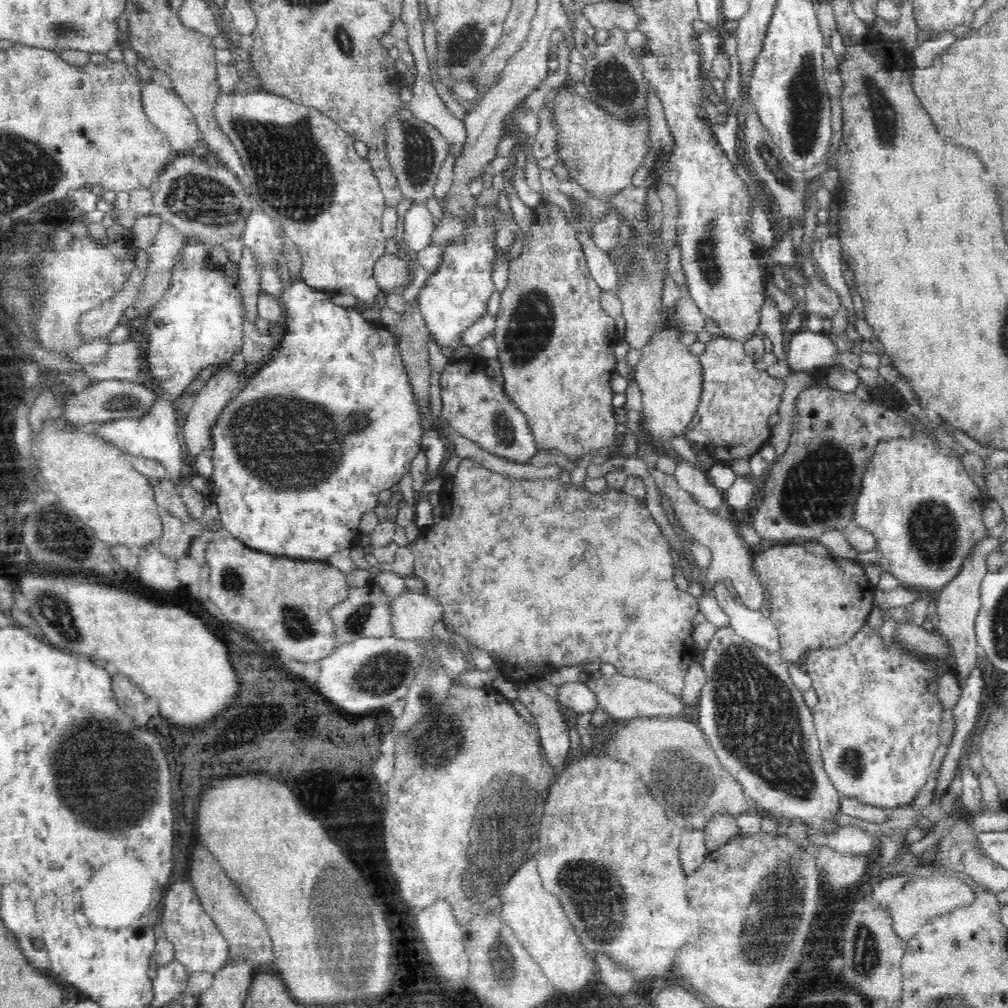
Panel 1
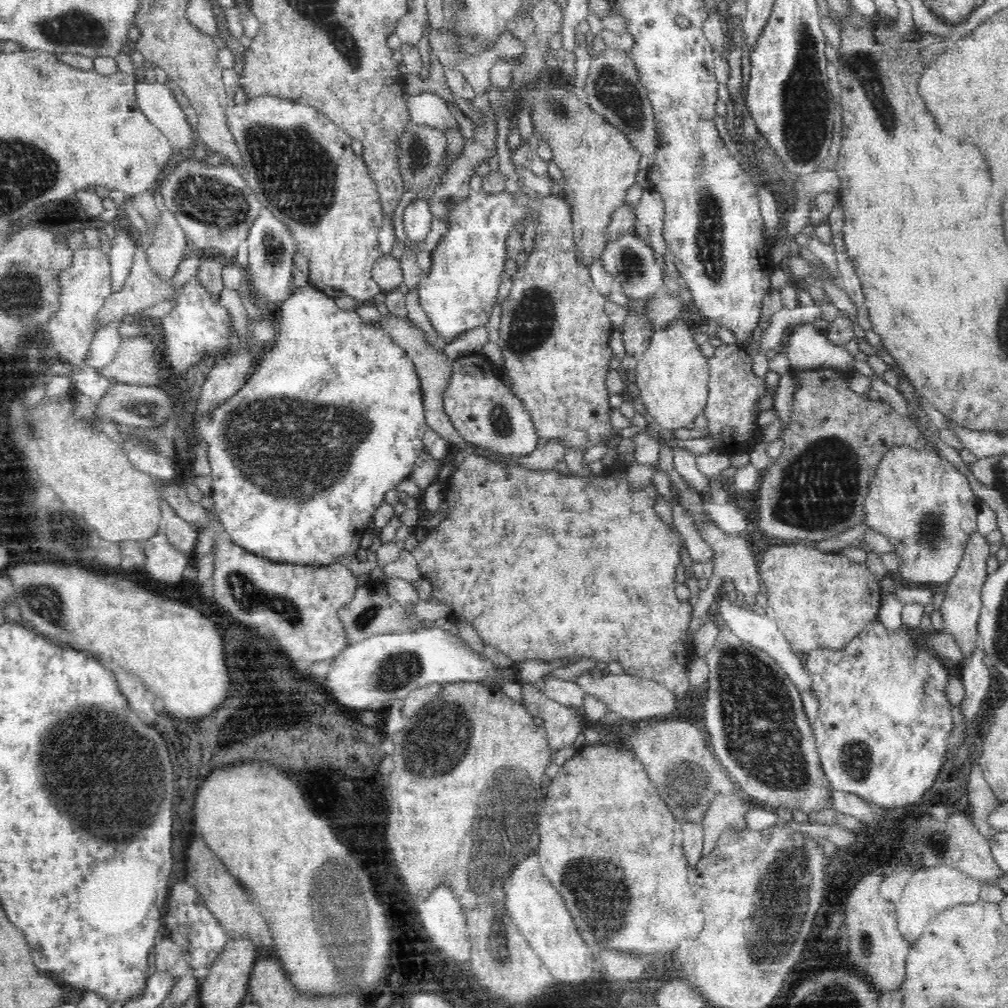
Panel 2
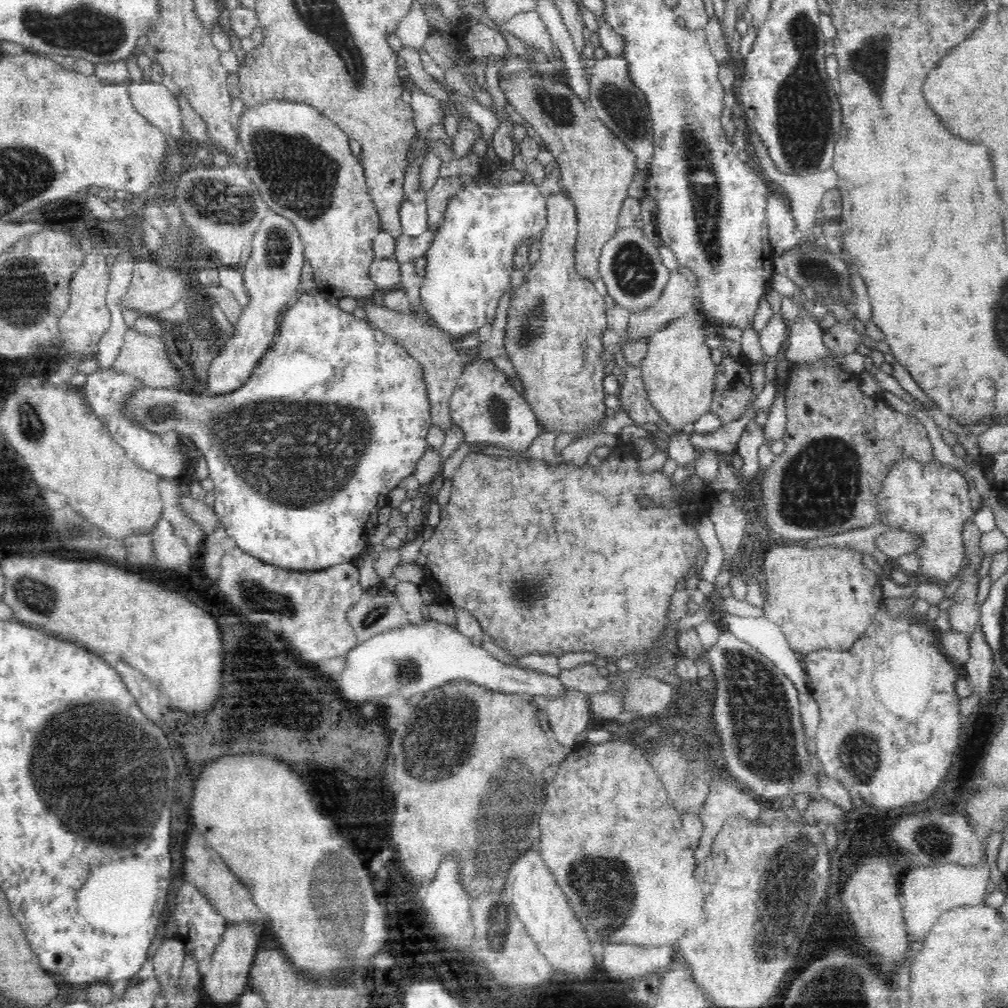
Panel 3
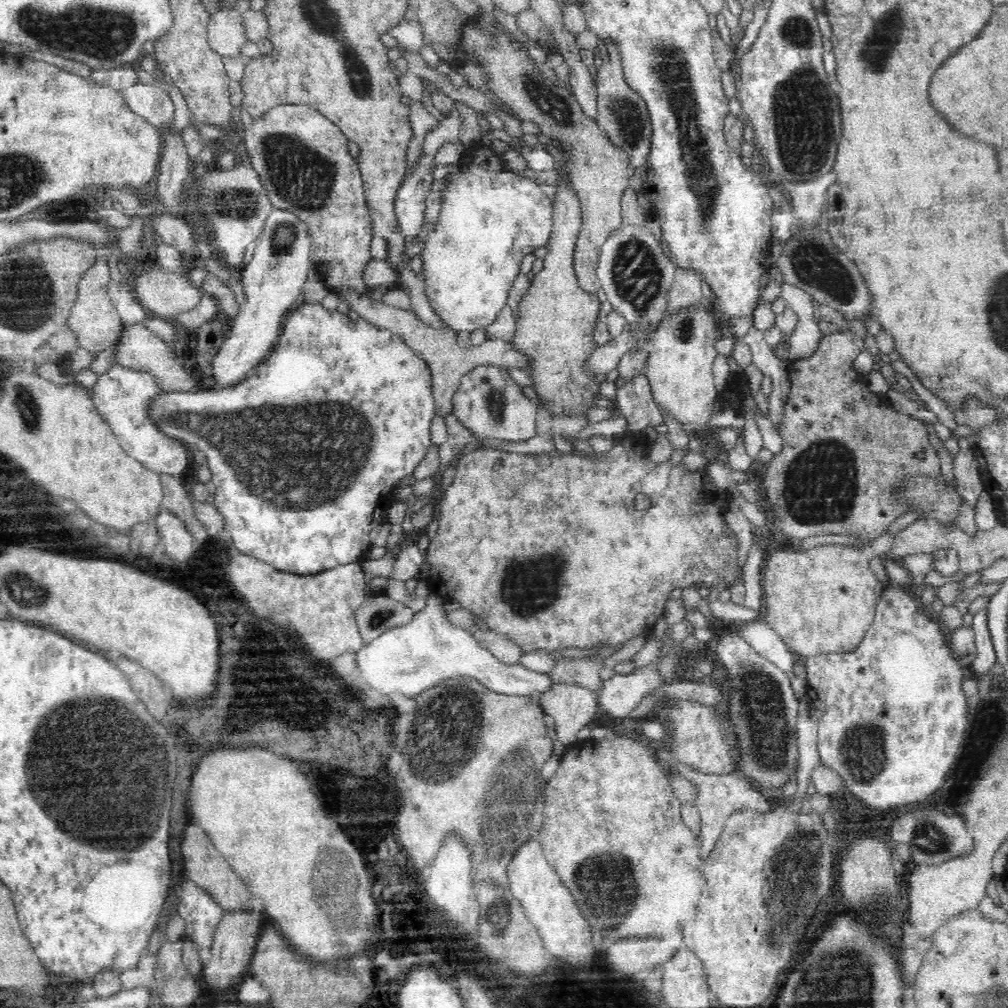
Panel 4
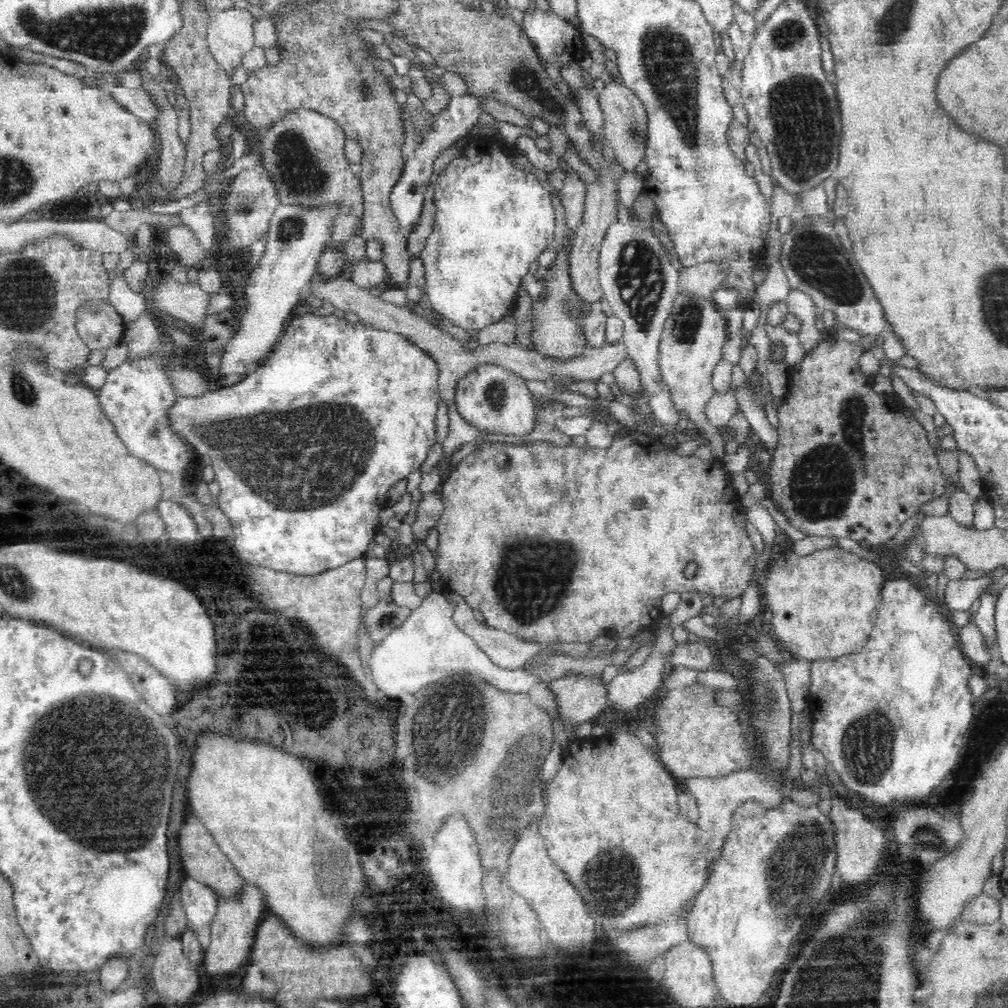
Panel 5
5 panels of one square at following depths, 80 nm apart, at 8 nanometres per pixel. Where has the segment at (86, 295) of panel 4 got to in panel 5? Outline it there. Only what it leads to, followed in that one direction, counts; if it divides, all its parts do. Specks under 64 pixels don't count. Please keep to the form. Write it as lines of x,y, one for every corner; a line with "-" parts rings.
109,299
96,303
96,308
91,308
90,305
79,307
75,316
75,327
90,351
121,344
125,321

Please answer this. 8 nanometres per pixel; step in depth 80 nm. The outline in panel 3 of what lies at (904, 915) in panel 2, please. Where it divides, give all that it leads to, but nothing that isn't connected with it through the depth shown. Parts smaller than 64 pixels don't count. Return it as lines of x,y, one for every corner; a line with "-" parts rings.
988,862
978,868
966,868
958,864
940,866
915,866
906,871
900,880
898,890
904,898
902,916
904,930
912,942
922,942
934,921
947,910
957,906
972,906
983,903
989,878

